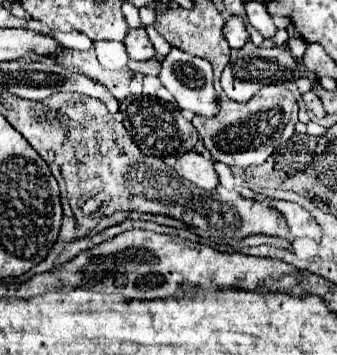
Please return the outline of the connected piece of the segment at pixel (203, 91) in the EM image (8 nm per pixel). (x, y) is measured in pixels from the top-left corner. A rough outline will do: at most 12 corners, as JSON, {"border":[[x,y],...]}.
{"border":[[172,49],[158,79],[180,109],[212,117],[212,65]]}

